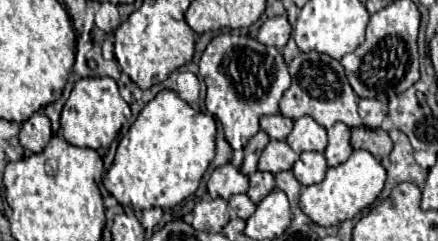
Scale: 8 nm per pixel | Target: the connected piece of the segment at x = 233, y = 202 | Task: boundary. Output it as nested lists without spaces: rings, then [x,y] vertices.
[[[232,195],[230,199],[228,199],[228,205],[236,211],[236,215],[240,217],[240,219],[248,219],[254,211],[256,211],[256,205],[248,199],[248,195]]]

